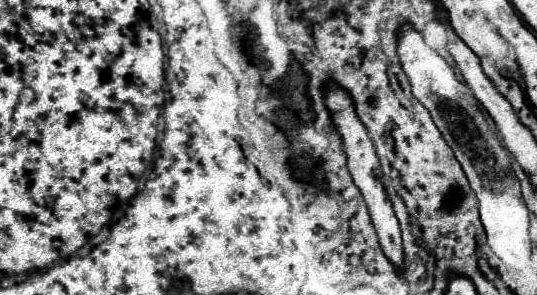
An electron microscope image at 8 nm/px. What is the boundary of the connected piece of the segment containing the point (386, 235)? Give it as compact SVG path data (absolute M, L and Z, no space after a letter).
M328 84L326 88L326 106L328 110L332 112L332 120L338 128L338 132L342 134L342 140L344 140L344 152L348 156L348 170L352 174L352 180L354 184L360 188L364 200L366 200L366 206L370 210L370 216L372 216L372 222L374 222L374 228L376 228L376 234L378 234L378 240L380 240L380 248L382 252L386 254L386 258L398 268L398 272L402 272L402 266L404 266L404 250L402 250L402 236L400 236L400 222L392 210L392 202L388 198L388 192L384 188L384 182L382 182L382 168L380 168L380 160L376 156L376 148L368 136L368 130L366 126L360 122L360 118L356 116L354 112L354 104L350 100L350 96L334 86L334 84Z

